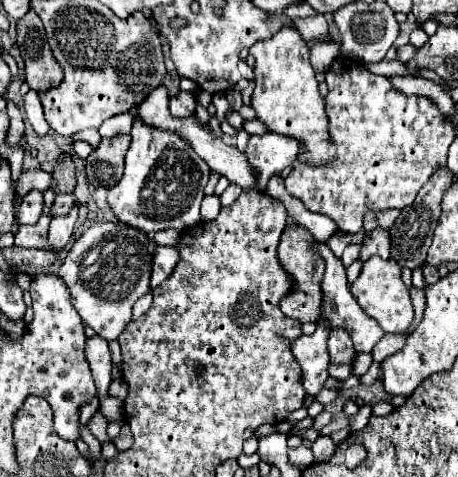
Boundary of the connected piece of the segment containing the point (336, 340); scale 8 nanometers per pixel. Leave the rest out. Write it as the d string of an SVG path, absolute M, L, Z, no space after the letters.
M336 330L328 338L328 354L330 364L350 364L356 356L354 346L350 346L350 336L346 336L344 330Z

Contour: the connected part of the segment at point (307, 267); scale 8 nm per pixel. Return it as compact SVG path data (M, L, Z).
M296 226L294 230L284 230L280 244L278 244L278 262L294 282L292 290L280 300L280 310L288 318L294 318L302 324L304 322L318 322L318 310L320 310L320 302L322 302L320 282L322 282L324 266L322 266L322 258L318 258L318 254L314 254L314 250L310 250L310 242L314 242L312 234L304 228Z

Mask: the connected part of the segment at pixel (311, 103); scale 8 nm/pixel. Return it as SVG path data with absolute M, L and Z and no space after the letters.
M294 28L280 30L270 40L256 42L250 48L250 56L256 58L256 86L250 104L256 112L256 118L266 126L268 132L292 136L304 146L304 152L298 154L300 164L324 166L332 162L338 154L334 142L330 142L324 98L318 92L314 68L310 66L310 48L302 36Z

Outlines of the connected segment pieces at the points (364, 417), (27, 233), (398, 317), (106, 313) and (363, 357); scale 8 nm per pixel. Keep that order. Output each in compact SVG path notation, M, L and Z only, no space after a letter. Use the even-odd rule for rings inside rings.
M364 404L354 416L350 416L348 418L348 428L350 428L350 432L358 432L358 430L364 430L366 428L366 424L368 424L368 418L370 418L370 410L372 410L372 406L368 406L368 404Z
M42 214L42 218L32 224L32 226L20 226L18 232L14 234L14 244L22 246L22 248L42 248L48 250L48 224L50 224L50 216Z
M373 256L364 263L360 276L356 278L356 282L350 288L350 292L356 298L356 302L360 304L360 308L370 318L374 318L384 332L390 332L390 334L404 332L414 318L412 300L410 300L408 288L404 286L404 282L400 278L400 272L402 272L402 268L395 260L384 260L379 256Z
M100 222L90 226L66 254L58 274L72 294L72 304L82 322L100 338L118 340L122 330L132 320L134 302L150 290L150 258L154 244L146 234L118 226L118 222Z
M358 354L352 362L352 376L362 376L370 368L370 354Z

